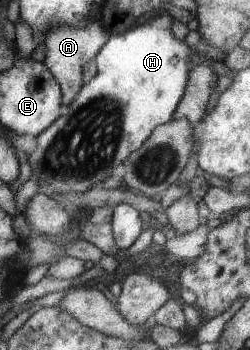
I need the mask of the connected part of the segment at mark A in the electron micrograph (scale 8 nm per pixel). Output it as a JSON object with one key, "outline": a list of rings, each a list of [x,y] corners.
{"outline":[[[97,18],[90,21],[83,28],[68,27],[61,25],[47,31],[44,36],[44,44],[47,51],[44,56],[44,63],[49,68],[49,72],[53,78],[59,83],[62,90],[62,105],[70,105],[74,101],[77,94],[81,91],[84,85],[83,74],[84,65],[90,61],[102,49],[102,46],[108,41],[110,34],[108,34]]]}

